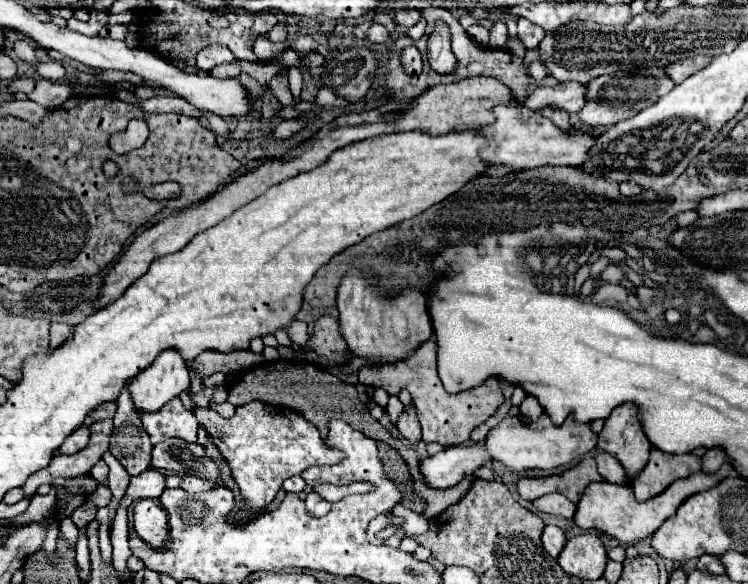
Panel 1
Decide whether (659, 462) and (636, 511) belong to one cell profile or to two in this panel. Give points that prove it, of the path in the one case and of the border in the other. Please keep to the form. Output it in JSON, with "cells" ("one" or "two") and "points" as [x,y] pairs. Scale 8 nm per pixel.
{"cells":"two","points":[[630,484],[634,491],[635,499],[638,502],[645,502],[650,498],[654,498],[654,496],[662,494],[672,482],[683,478]]}

